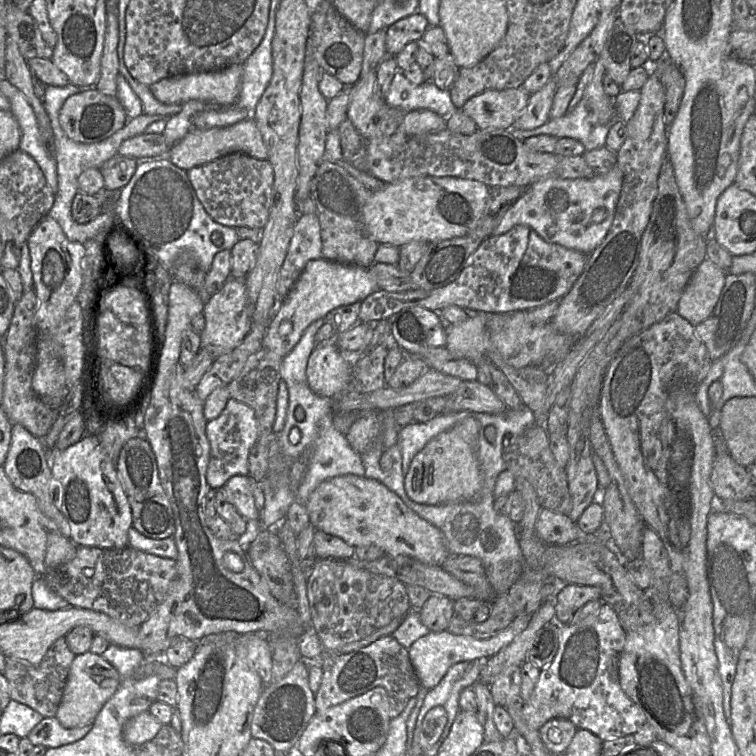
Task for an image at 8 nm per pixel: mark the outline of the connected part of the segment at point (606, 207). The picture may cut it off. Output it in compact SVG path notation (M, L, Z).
M618 165L592 178L543 177L525 188L520 198L503 214L491 235L508 232L516 225L533 229L546 242L590 254L607 235L615 215L623 183Z

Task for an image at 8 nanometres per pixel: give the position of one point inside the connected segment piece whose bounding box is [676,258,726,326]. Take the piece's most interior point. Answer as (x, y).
(700, 296)

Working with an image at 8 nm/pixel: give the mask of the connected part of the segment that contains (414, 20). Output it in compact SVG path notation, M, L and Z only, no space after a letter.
M419 12L405 17L386 29L386 51L396 56L408 43L419 42L429 27L427 18Z

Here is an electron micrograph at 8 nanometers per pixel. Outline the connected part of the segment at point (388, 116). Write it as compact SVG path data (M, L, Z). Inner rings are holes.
M373 70L350 86L347 118L365 141L393 134L407 113L386 103L377 92L376 80L376 70Z

